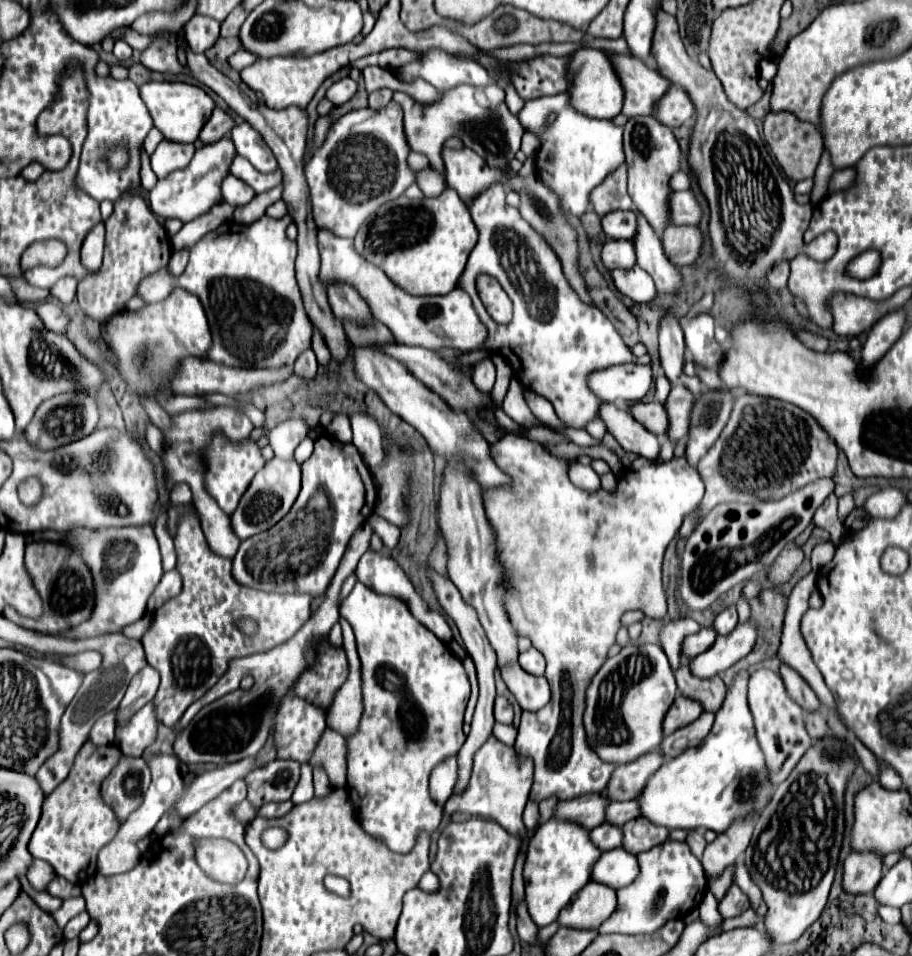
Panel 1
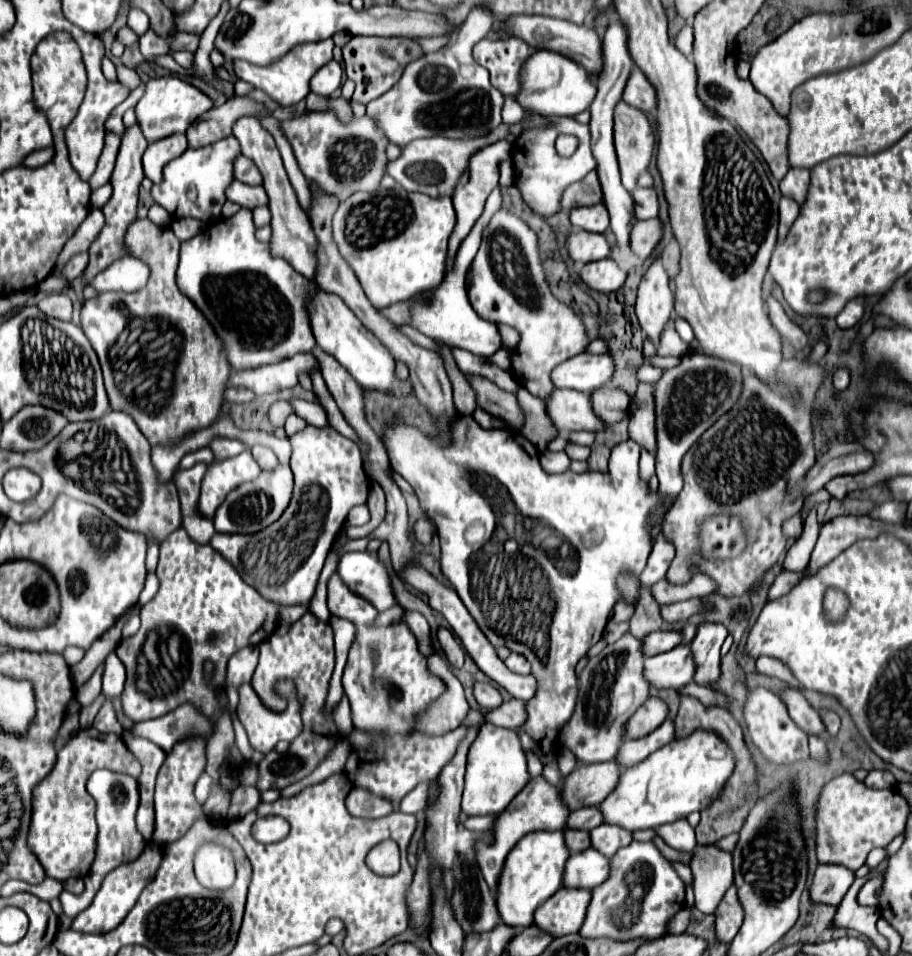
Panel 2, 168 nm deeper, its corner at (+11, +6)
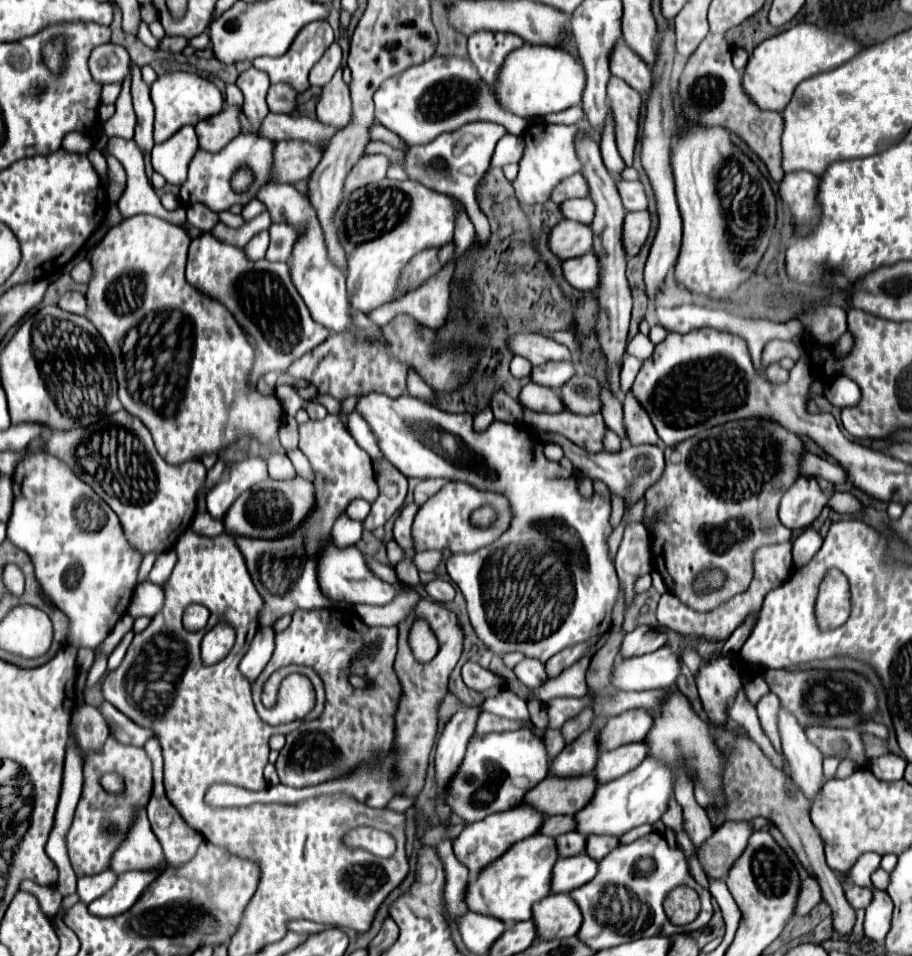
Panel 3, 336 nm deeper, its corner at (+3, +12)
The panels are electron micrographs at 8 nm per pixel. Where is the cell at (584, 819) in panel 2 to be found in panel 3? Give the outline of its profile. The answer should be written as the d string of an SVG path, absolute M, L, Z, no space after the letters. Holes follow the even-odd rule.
M550 816L548 820L544 820L544 828L540 828L538 834L560 836L560 834L572 832L574 828L576 828L576 822L572 816Z

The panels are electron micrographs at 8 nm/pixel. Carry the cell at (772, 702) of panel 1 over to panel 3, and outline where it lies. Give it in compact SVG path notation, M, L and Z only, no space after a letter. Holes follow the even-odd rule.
M780 710L778 728L780 728L780 738L782 738L782 750L786 752L786 758L790 762L792 780L804 792L808 802L814 804L824 784L822 782L824 780L822 754L806 738L798 720L788 710Z

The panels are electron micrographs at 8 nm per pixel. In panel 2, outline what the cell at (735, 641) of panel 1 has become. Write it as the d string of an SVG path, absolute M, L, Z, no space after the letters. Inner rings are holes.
M688 644L676 646L670 652L652 656L646 660L644 674L654 688L684 688L692 682L696 674L696 660L692 658L692 650Z

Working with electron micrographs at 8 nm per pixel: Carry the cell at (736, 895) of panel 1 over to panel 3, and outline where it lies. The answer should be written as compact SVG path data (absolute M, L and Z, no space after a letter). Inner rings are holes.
M748 820L724 824L718 830L714 830L712 838L706 840L704 846L698 850L698 858L704 872L714 878L724 878L732 868L736 856L744 852L752 832L754 828Z

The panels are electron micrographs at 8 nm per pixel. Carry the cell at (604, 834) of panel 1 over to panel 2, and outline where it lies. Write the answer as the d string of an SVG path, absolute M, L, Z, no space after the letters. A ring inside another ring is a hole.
M564 830L564 836L566 836L566 844L572 852L582 852L586 848L592 846L592 840L590 840L590 832L586 830Z

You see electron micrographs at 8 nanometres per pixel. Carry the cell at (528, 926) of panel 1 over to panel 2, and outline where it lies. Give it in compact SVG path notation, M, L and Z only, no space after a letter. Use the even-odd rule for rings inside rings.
M538 776L536 780L528 782L528 786L510 802L510 806L498 816L496 824L494 824L494 834L496 840L492 846L478 846L478 862L480 862L480 870L490 886L492 892L498 890L498 880L506 862L508 852L516 846L516 842L526 836L528 832L534 830L564 830L568 824L568 814L570 808L566 806L566 802L560 798L560 790L552 784L548 784L542 776Z

